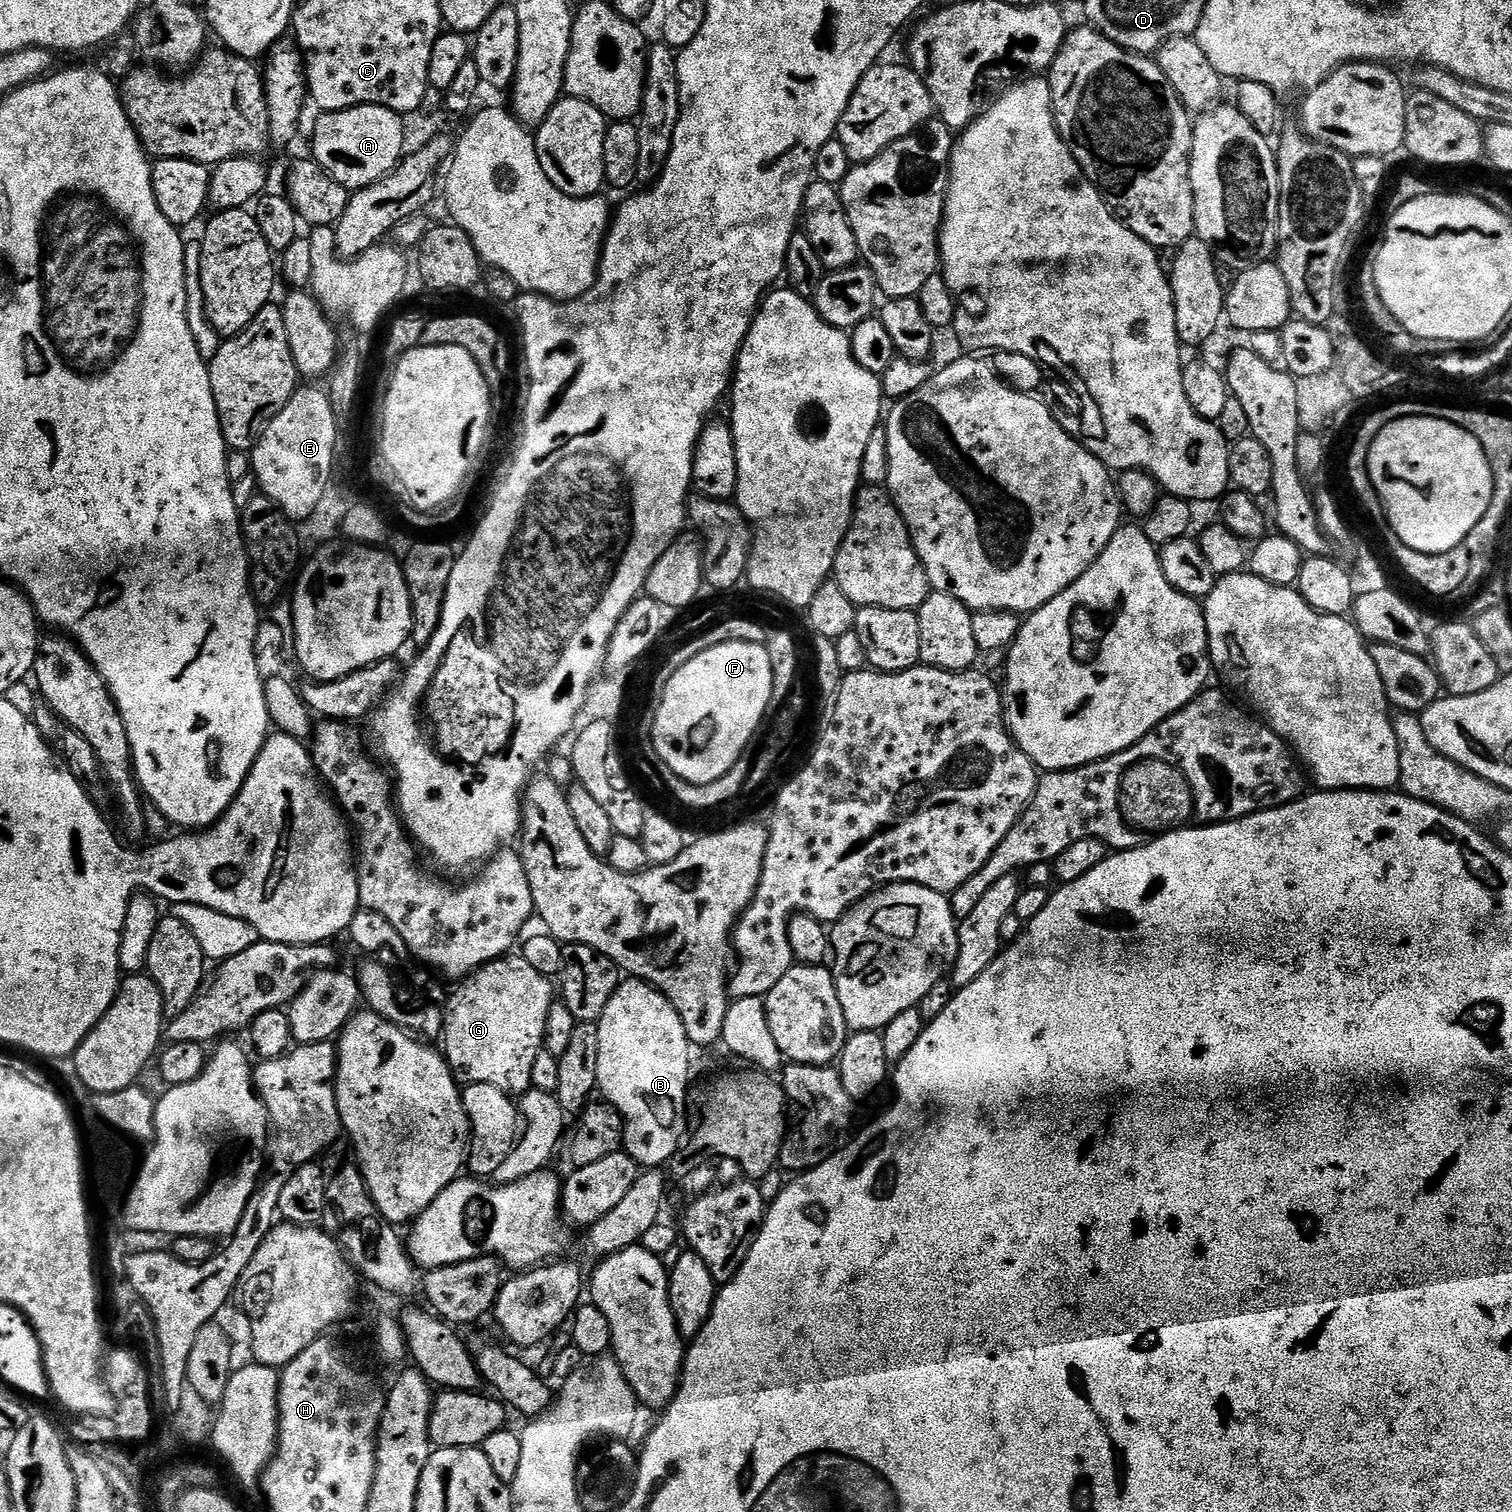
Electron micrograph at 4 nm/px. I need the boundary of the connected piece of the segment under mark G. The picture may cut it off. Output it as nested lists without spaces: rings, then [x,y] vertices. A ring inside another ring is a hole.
[[[509,954],[501,956],[498,960],[491,960],[488,964],[483,964],[471,973],[459,985],[460,988],[446,1003],[446,1011],[444,1013],[444,1030],[442,1033],[442,1041],[444,1040],[444,1048],[442,1047],[442,1055],[448,1061],[448,1066],[452,1070],[452,1075],[456,1077],[461,1085],[485,1084],[486,1086],[498,1086],[498,1090],[509,1094],[523,1094],[532,1087],[532,1071],[534,1070],[534,1060],[538,1058],[538,1054],[545,1051],[544,1037],[546,1036],[546,1024],[548,1015],[550,1014],[550,1006],[554,1003],[552,996],[553,981],[549,977],[538,974],[538,970],[534,970],[534,966],[530,966],[530,962],[526,962],[523,955]]]

